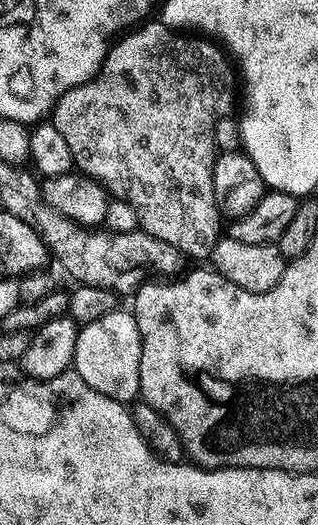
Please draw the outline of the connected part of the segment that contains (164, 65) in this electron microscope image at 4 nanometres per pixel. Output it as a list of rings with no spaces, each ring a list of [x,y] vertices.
[[[160,21],[148,23],[146,22],[144,25],[122,34],[110,46],[109,52],[106,53],[105,59],[101,62],[101,68],[97,70],[96,75],[92,79],[88,79],[83,85],[71,89],[59,97],[59,101],[53,106],[51,112],[51,122],[55,125],[55,129],[59,129],[63,141],[67,141],[67,149],[71,149],[74,168],[80,174],[89,175],[92,179],[100,181],[113,199],[122,199],[130,203],[137,214],[140,230],[146,231],[147,234],[159,241],[163,241],[167,246],[172,247],[174,252],[181,254],[182,251],[183,254],[190,255],[193,259],[204,259],[205,261],[210,258],[212,249],[216,246],[223,231],[223,219],[217,210],[217,202],[213,197],[213,161],[215,158],[213,126],[216,125],[217,118],[220,115],[227,114],[233,107],[235,71],[227,58],[226,52],[216,42],[178,33],[174,28],[166,27]]]

